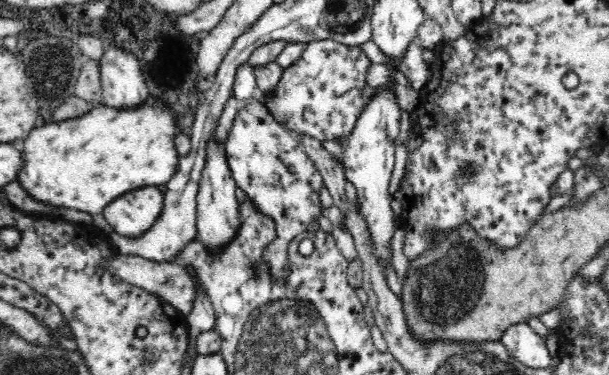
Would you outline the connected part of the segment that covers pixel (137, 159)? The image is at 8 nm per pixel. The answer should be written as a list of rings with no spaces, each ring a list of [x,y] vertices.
[[[158,97],[133,108],[113,108],[95,104],[87,114],[63,122],[35,127],[23,139],[25,166],[17,181],[35,200],[51,206],[81,210],[93,217],[94,226],[110,232],[112,227],[104,218],[103,210],[109,202],[130,191],[166,184],[179,169],[179,152],[175,137],[179,133],[177,118],[163,100]]]

